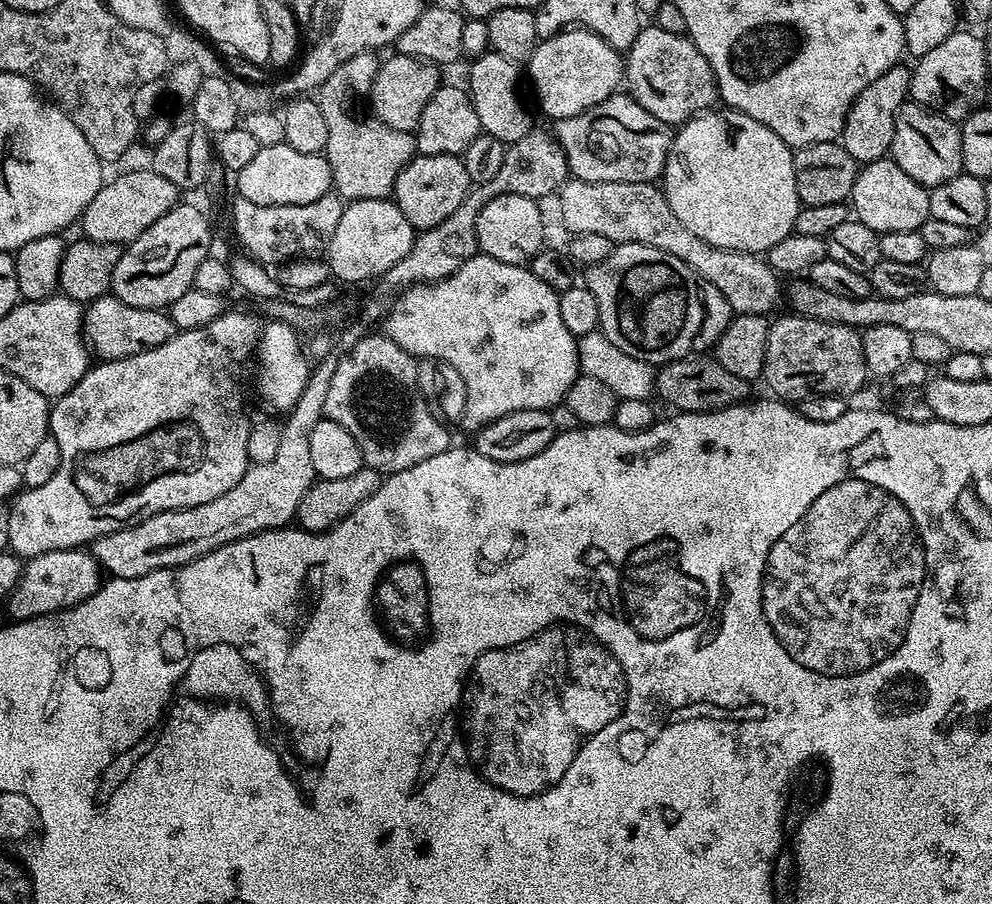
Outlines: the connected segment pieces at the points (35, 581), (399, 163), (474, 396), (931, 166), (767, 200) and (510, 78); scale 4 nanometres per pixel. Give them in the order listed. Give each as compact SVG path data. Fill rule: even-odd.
M84 548L50 550L46 554L31 557L24 564L24 573L21 574L16 589L6 597L8 612L13 621L32 620L36 616L61 612L93 596L101 583L102 569L100 563L92 557L91 551Z
M375 51L362 52L342 62L318 90L318 103L326 117L326 146L323 155L328 158L332 171L332 187L345 201L392 196L392 187L401 170L417 155L416 138L412 132L394 130L369 114L360 105L356 92L371 93L381 61Z
M483 254L471 256L462 267L454 274L450 274L441 280L433 280L431 284L413 284L410 288L405 288L403 292L395 297L396 305L387 309L383 317L383 335L388 336L402 350L406 350L411 356L423 358L425 360L441 360L450 362L458 374L462 374L462 382L466 385L466 410L464 411L463 427L479 430L486 427L490 422L502 418L506 414L514 414L514 410L551 410L567 397L570 386L574 386L576 377L581 375L580 359L578 358L578 340L566 330L562 322L562 313L558 310L558 298L560 293L556 292L538 274L532 272L531 267L522 264L511 264L510 262L498 262L498 258L490 258Z
M905 102L898 110L894 122L894 142L890 159L902 166L902 170L906 170L906 174L910 174L914 182L929 190L937 188L942 182L950 182L950 178L964 172L962 138L957 121L939 116L915 102Z
M716 106L675 129L664 167L662 191L678 222L698 234L702 242L735 252L767 254L770 246L782 242L782 238L794 231L802 207L794 182L792 153L793 149L770 126L754 122L750 114Z
M491 50L485 52L483 56L475 57L471 64L466 91L472 97L472 105L478 114L483 135L498 138L498 142L506 146L518 142L518 138L522 138L530 131L528 112L520 101L521 69Z

